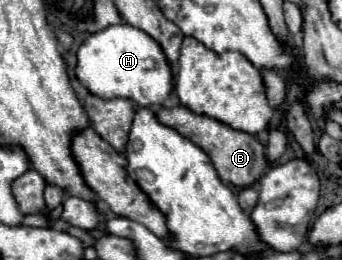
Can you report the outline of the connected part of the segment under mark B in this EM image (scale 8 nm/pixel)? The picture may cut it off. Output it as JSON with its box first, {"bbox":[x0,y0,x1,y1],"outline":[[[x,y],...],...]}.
{"bbox":[157,107,269,187],"outline":[[[163,107],[157,113],[157,119],[163,125],[167,125],[167,127],[175,129],[177,133],[181,133],[183,137],[187,137],[189,141],[193,141],[199,149],[203,149],[209,155],[209,159],[211,159],[211,163],[213,163],[213,167],[219,173],[223,183],[231,183],[235,187],[251,187],[253,183],[257,183],[261,179],[261,175],[269,167],[265,149],[255,135],[235,131],[221,121],[215,121],[211,117],[205,117],[205,115],[195,115],[185,107],[173,107],[173,109]]]}

